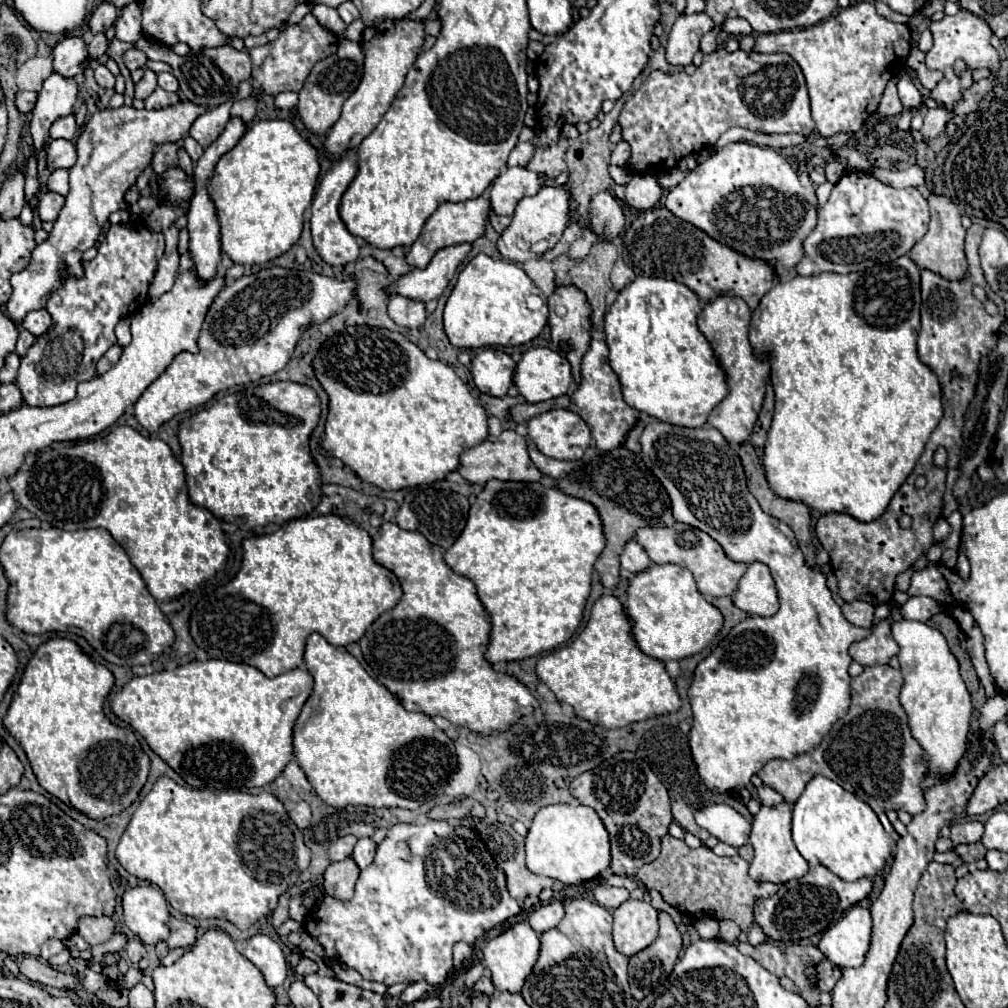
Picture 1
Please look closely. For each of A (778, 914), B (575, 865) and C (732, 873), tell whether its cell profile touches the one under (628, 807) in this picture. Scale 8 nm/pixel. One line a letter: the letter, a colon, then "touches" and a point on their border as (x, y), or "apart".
A: apart
B: touches (604, 827)
C: touches (657, 857)

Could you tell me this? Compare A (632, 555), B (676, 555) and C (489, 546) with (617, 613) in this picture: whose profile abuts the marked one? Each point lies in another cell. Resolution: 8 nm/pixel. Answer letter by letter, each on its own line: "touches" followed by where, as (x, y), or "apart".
A: apart
B: apart
C: touches (558, 647)

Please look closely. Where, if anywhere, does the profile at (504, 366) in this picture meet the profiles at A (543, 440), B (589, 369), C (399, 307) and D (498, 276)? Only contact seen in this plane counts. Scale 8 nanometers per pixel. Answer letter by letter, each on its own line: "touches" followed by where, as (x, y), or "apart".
A: apart
B: apart
C: apart
D: touches (483, 348)

